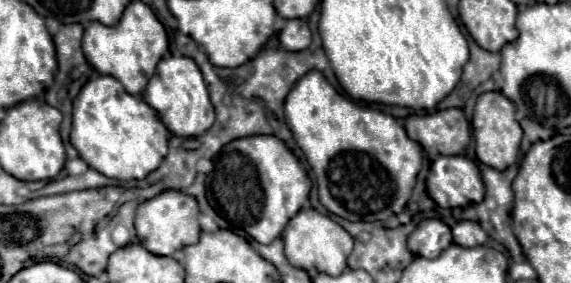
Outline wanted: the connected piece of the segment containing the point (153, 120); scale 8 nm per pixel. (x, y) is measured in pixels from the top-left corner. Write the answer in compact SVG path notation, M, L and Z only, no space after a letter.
M112 76L92 78L76 96L70 142L90 168L116 180L142 180L154 172L168 152L170 132L158 114L140 98L128 94Z

